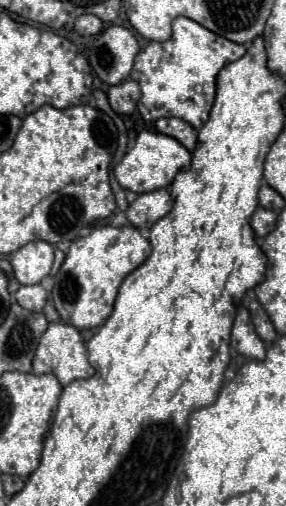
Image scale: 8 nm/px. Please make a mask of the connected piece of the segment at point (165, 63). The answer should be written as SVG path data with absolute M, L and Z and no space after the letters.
M190 18L174 20L174 34L166 42L150 42L138 52L132 74L140 84L141 96L138 112L144 120L156 122L158 118L184 118L190 126L200 126L209 119L216 95L216 74L230 62L246 54L246 44L236 44L210 32Z

